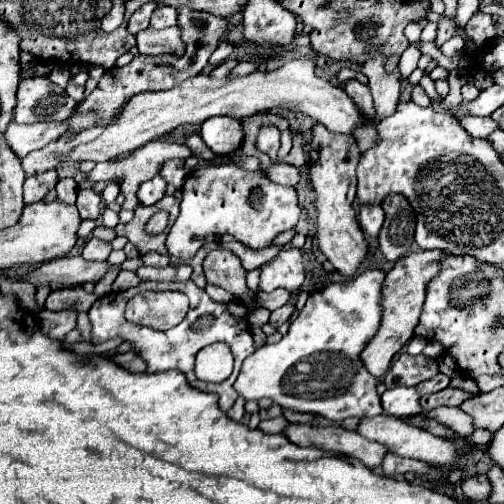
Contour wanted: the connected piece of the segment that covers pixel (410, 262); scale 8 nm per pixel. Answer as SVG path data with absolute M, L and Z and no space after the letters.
M422 250L410 254L406 258L400 258L396 266L386 274L380 296L380 306L382 306L380 328L362 350L362 364L366 366L366 370L370 370L370 374L376 374L376 378L386 374L394 354L398 354L400 348L414 336L414 328L418 324L426 298L426 286L440 270L440 254L442 254L440 250Z

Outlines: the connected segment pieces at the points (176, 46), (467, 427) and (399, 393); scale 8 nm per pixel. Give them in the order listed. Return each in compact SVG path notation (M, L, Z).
M170 26L170 28L164 28L164 30L152 30L152 28L142 30L136 36L136 46L142 54L158 56L158 54L164 54L164 52L182 54L184 42L180 38L180 28Z
M440 406L440 408L434 408L434 410L426 412L424 416L426 416L426 418L434 418L438 424L450 428L452 432L456 432L458 436L464 436L464 438L468 438L468 436L474 432L472 418L470 418L468 414L462 414L460 408Z
M392 388L382 394L382 406L384 414L394 416L394 418L410 418L414 414L422 414L420 406L420 394L416 388Z

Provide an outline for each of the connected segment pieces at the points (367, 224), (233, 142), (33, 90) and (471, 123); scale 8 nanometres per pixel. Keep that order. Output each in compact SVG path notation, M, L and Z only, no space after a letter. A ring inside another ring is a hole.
M360 206L358 218L360 218L360 226L366 234L378 236L382 222L384 222L384 210L382 210L382 206Z
M218 116L202 124L200 136L214 152L234 152L240 148L244 132L240 120L230 116Z
M48 78L22 80L18 86L18 104L14 108L16 124L34 122L62 122L76 108L76 100L70 98L64 88L56 86Z
M462 114L462 118L458 118L458 120L462 122L464 130L468 134L472 134L474 138L480 138L480 136L486 138L488 134L492 134L498 128L498 124L490 116L480 118L480 116L474 116L474 114Z

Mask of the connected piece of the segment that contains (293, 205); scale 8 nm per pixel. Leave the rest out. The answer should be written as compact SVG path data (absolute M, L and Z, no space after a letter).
M212 164L188 174L180 216L168 232L166 248L172 256L190 260L204 244L206 234L230 234L246 248L262 250L272 246L278 234L292 230L298 220L298 194L292 186L274 184L264 172L246 172L234 164Z

